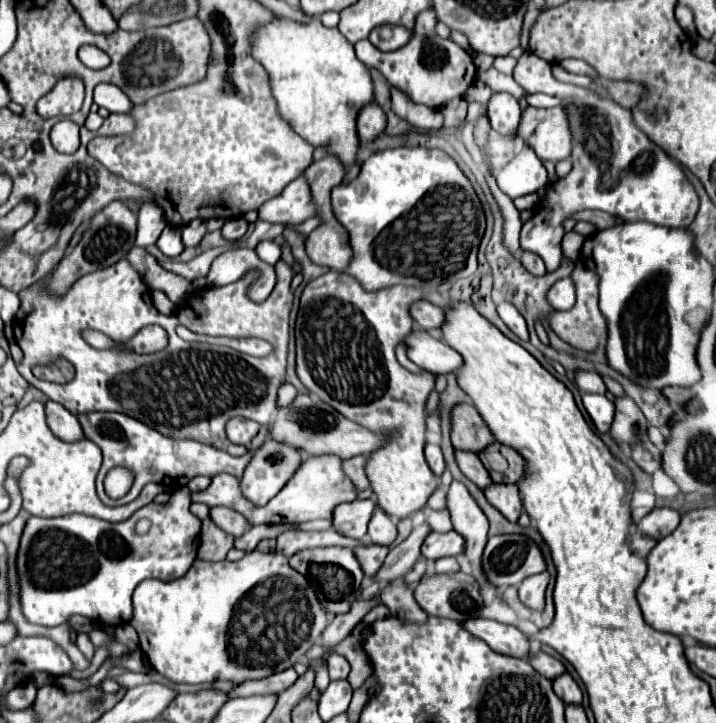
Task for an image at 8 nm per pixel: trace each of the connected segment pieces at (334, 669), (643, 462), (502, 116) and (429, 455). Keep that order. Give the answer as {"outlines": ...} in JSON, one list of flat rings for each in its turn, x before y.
{"outlines":[[[332,654,328,658,328,668,330,668,330,678,332,680,338,680,338,678,346,678,348,672,350,672,350,664,344,656,338,656,338,654]],[[646,440,644,444,636,444,636,448,632,448,632,460,648,474,658,470,662,462,658,446,654,446,650,440]],[[506,92,494,94,492,100,488,102,490,124,502,136,508,136,508,138,516,136,516,126,520,124,520,116,522,116,522,110,518,100,514,100,514,96]],[[426,444,426,460,436,476,440,476,444,472,444,456,442,456,442,450,438,444]]]}

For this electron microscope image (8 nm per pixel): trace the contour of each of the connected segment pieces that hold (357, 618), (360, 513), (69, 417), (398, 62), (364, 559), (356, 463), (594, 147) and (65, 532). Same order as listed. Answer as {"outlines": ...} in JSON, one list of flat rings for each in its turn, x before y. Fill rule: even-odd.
{"outlines":[[[356,600,356,604,352,604,350,612,336,616,336,618,326,626,326,630,324,630,324,634,322,634,322,644,324,644,324,646,334,646,334,644,338,644,340,640,344,640,344,638,354,630,354,626,356,626,358,622,362,622,364,614,366,614,372,606,376,606,376,604,378,604,378,600,374,600,374,602]],[[354,500,340,504,340,508,334,508,334,530,348,538,364,538,374,510,376,502,372,500]],[[52,400,46,402,46,418,48,418,50,430,60,440,78,440,84,436,78,418,72,412,68,412,64,406,60,406]],[[432,10,424,12,416,20,414,38,404,48,398,48,396,52,380,52,378,48,372,48,370,40,360,40,354,44,356,56,366,66,378,68,388,78,388,82,394,88,402,90,414,104,440,108,452,98,462,98,470,88,470,84,474,82,476,72,474,72,472,56,452,40,438,38,434,34,434,26,436,26,434,12]],[[370,544,370,546,362,546,362,548,356,548,356,558,364,570,364,574,368,578,374,578,376,572,382,568,384,564,384,556,388,554,388,548,380,548,376,544]],[[356,456,356,458,348,458,344,460,344,472,350,476,350,480,356,484,358,490,366,490,370,488,370,482,368,482,368,476,364,472,364,466,366,466,366,460,368,456]],[[524,52,518,58,518,64,514,68,514,80,520,86,528,88,530,94,532,92,544,92,544,94,564,98,566,106,570,108,570,128,574,134,574,150,572,150,574,168,566,178,560,178,558,182,554,182,548,188,550,192,546,196,546,202,540,202,534,208,534,218,522,226,522,234,520,234,520,246,524,246,524,250,528,250,528,252,538,254,544,260,548,272,554,272,556,268,560,268,560,252,556,252,558,250,556,238,564,234,562,222,572,212,590,208,590,210,602,210,602,212,608,212,612,216,618,216,624,222,648,220,652,224,660,224,660,226,668,226,668,228,686,228,692,224,692,220,698,212,698,194,694,192,692,184,686,180,678,162,674,158,670,158,660,146,656,146,634,124,630,110,618,106,612,100,602,100,596,94,592,94,580,86,558,82,550,72,550,64,546,60,540,60,532,52]],[[188,486,176,490,170,496,166,506,162,504,148,504,134,512,128,520,112,524,100,518,84,516,84,514,70,514,60,518,36,518,30,516,16,556,16,570,18,570,18,584,20,584,20,606,22,614,28,622,40,626,58,626,68,622,72,616,84,616,88,620,100,622,104,626,120,626,132,620,132,592,136,586,146,578,168,578,176,580,182,578,192,562,196,560,196,552,200,546,200,528,202,522,190,512,192,492],[148,518,150,530,146,534,136,532,138,520]]]}

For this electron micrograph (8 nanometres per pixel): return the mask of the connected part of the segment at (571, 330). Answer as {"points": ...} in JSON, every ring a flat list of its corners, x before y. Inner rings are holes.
{"points":[[576,266,572,280,576,282,576,306,570,312,554,312,550,326,568,344,592,352,600,334,606,332,606,320,598,310,598,276]]}

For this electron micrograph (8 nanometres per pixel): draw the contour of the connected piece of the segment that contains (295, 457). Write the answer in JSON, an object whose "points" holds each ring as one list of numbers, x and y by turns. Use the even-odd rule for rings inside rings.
{"points":[[268,438,252,456,240,480,242,492,254,504,274,498,302,464,300,450]]}

